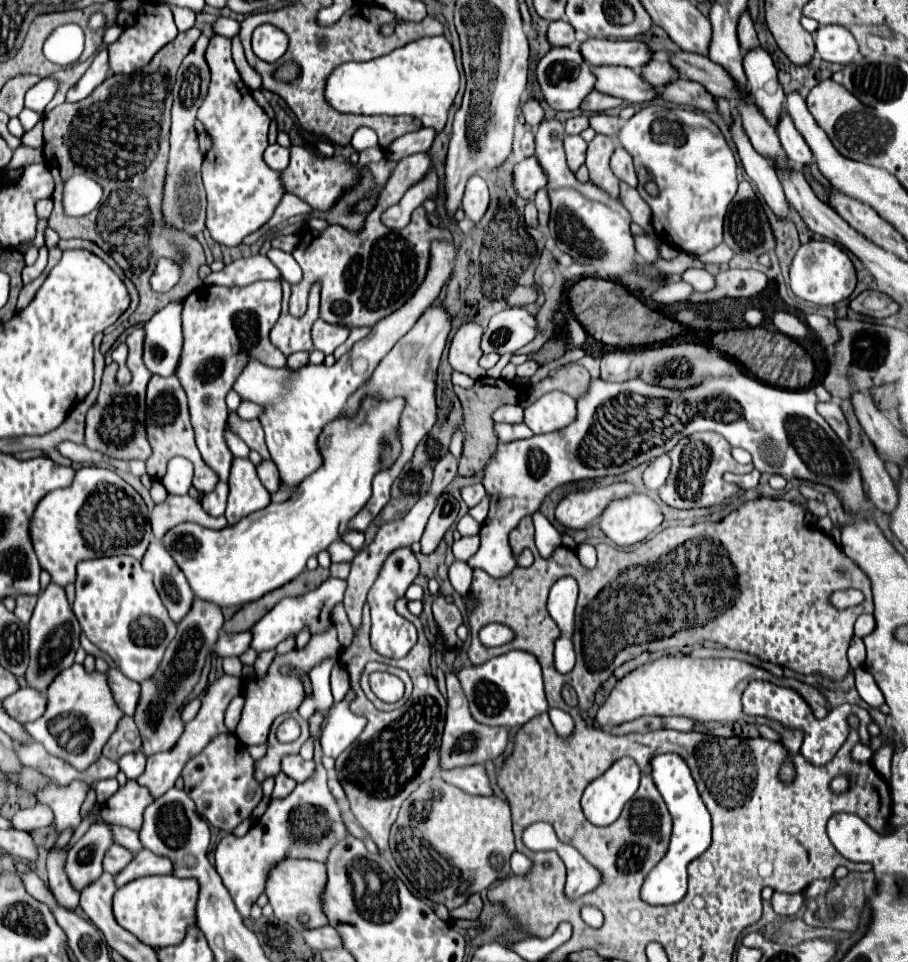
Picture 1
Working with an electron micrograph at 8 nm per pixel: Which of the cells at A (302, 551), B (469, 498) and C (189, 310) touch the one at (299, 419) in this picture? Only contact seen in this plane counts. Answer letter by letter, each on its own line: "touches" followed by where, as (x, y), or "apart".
A: touches (320, 453)
B: apart
C: touches (261, 363)

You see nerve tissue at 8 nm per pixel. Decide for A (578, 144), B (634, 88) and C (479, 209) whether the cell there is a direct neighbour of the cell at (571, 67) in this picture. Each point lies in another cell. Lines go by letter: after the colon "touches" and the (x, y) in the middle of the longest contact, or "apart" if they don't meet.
A: apart
B: touches (595, 77)
C: apart

